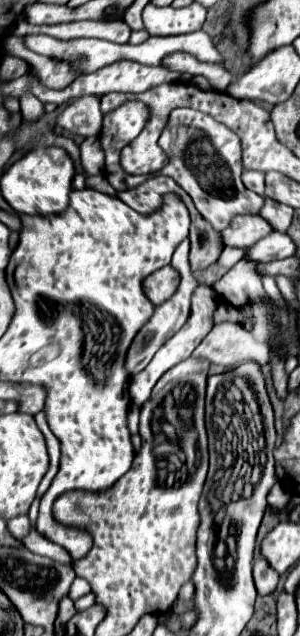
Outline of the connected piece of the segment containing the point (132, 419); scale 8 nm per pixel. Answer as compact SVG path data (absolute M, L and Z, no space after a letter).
M132 404L128 411L128 426L130 426L130 432L132 432L132 436L134 436L134 438L138 436L139 416L140 407Z

